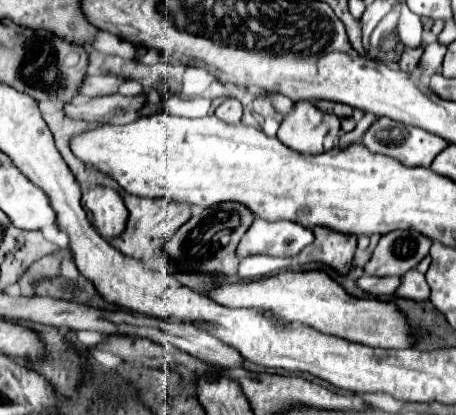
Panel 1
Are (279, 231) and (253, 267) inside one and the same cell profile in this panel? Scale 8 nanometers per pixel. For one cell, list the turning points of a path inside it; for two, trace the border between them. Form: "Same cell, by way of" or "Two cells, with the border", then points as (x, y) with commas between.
Two cells, with the border (241, 259), (246, 259), (247, 257), (263, 256), (289, 258), (293, 261)

